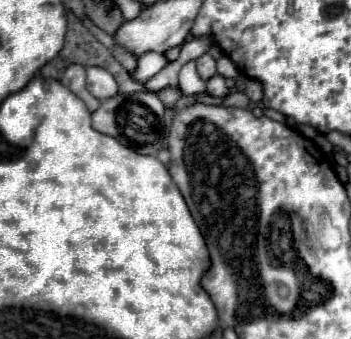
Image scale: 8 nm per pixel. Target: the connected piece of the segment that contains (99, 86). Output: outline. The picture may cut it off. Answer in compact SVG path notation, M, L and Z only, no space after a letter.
M88 67L86 73L88 73L88 91L96 99L104 101L104 99L110 99L110 97L114 97L118 93L118 83L106 69Z

